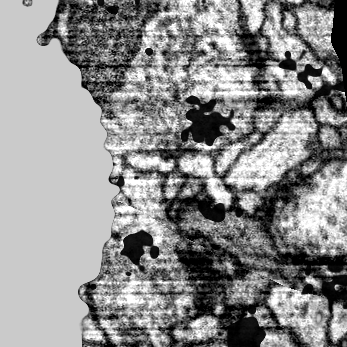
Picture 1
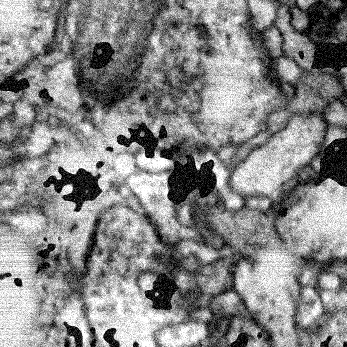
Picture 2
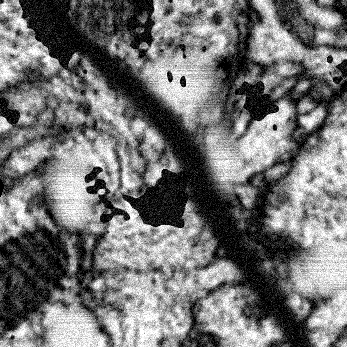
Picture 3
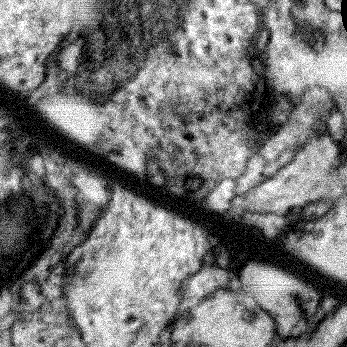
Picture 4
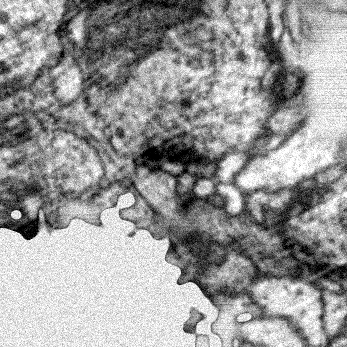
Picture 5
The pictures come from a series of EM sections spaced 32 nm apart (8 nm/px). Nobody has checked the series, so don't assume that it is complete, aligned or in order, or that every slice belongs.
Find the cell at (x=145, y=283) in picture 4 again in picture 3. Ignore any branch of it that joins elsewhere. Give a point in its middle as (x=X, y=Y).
(x=154, y=265)

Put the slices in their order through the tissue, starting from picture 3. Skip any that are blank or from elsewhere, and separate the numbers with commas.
3, 4, 5, 1, 2

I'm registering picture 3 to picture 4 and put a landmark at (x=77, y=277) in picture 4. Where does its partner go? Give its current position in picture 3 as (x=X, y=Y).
(x=97, y=293)

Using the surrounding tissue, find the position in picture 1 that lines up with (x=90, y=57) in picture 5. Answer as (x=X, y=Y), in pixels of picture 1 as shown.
(x=77, y=56)

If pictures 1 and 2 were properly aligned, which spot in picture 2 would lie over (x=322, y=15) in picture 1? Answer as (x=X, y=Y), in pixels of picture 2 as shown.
(x=331, y=12)

